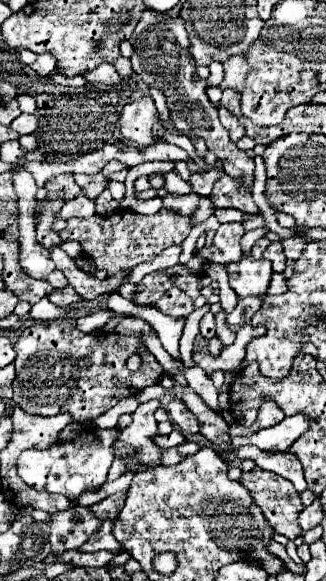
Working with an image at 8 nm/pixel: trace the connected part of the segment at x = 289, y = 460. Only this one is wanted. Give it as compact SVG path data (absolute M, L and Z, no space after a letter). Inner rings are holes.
M251 445L251 447L237 447L235 455L239 459L251 459L251 461L255 461L257 467L261 467L265 471L273 471L273 473L289 479L299 493L307 489L307 483L303 477L303 467L301 467L301 461L297 459L295 453L261 451Z

